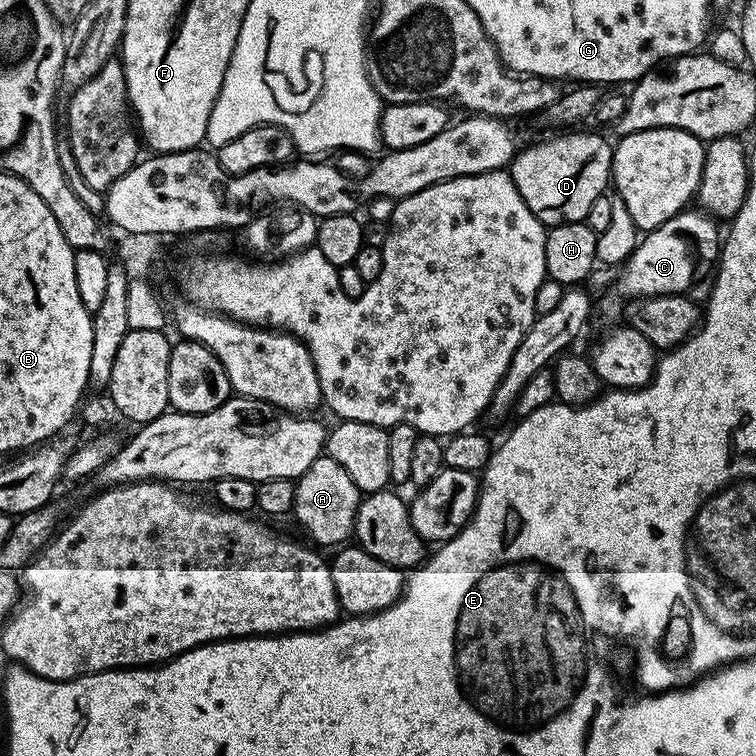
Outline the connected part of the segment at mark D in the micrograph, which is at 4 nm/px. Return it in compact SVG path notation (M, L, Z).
M584 130L556 134L553 140L544 140L525 152L523 149L512 158L510 175L518 194L522 194L526 206L545 226L587 221L590 206L605 195L604 187L609 187L613 145L592 132L580 131Z

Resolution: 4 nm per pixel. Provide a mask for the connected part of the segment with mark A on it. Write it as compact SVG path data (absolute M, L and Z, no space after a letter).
M321 454L312 463L310 470L306 470L300 475L299 480L295 481L295 486L296 493L291 515L296 516L297 522L304 527L305 534L313 540L311 541L313 545L336 544L335 546L340 546L353 539L362 494L358 486L354 486L350 474L346 474L346 470L342 470L342 466L334 462L334 458Z

